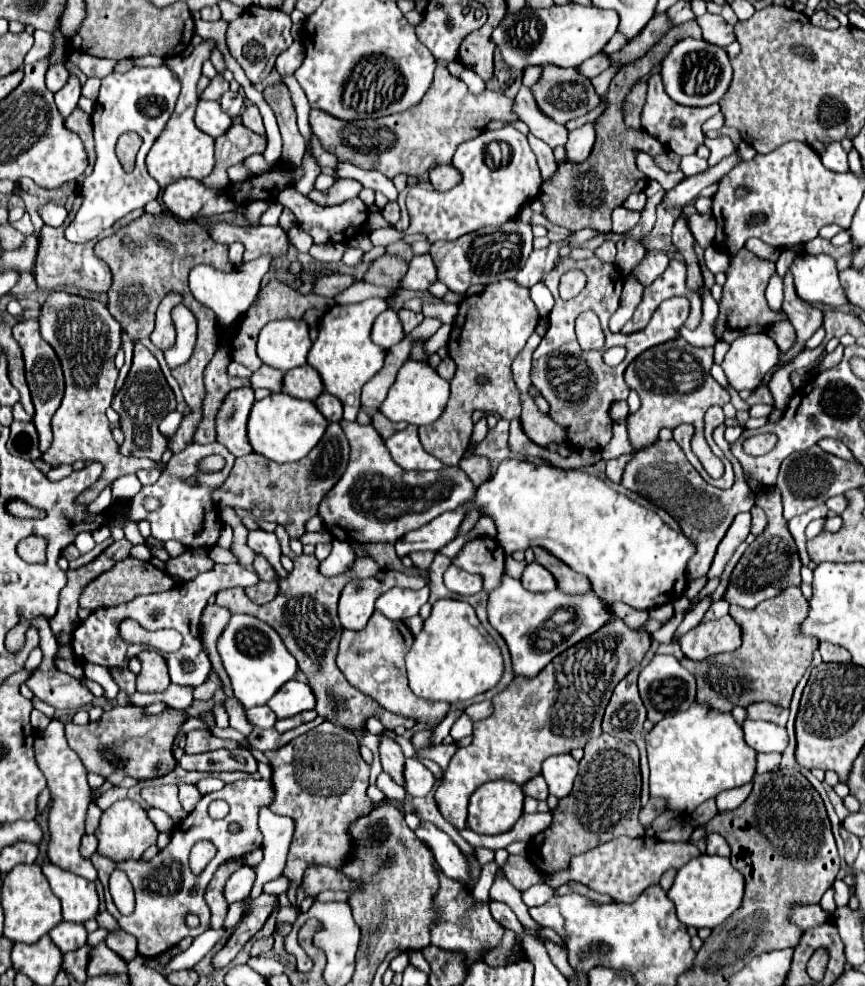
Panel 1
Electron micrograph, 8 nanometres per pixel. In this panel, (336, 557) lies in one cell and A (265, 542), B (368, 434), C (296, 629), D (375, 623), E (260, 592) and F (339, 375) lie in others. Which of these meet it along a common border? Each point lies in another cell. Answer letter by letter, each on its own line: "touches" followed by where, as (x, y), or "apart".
A: apart
B: touches (342, 540)
C: touches (337, 574)
D: apart
E: apart
F: apart

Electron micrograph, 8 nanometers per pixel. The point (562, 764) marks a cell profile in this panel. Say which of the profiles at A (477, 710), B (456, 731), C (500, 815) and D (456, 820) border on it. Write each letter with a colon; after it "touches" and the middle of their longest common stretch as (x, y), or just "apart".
A: apart
B: apart
C: apart
D: touches (552, 755)

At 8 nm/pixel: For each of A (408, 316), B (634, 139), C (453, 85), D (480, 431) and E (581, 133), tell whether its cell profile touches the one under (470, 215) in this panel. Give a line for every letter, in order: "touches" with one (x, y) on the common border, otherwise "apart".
A: apart
B: touches (539, 187)
C: touches (463, 142)
D: apart
E: apart

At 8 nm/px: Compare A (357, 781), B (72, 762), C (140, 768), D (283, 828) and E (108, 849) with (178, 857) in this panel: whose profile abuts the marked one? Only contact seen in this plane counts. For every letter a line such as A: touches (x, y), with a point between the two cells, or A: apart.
A: touches (272, 793)
B: touches (94, 867)
C: apart
D: touches (258, 825)
E: touches (116, 861)

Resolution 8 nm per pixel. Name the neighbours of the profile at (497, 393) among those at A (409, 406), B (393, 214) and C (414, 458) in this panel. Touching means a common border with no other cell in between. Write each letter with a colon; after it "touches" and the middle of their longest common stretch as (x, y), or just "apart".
A: touches (443, 408)
B: apart
C: touches (427, 451)

